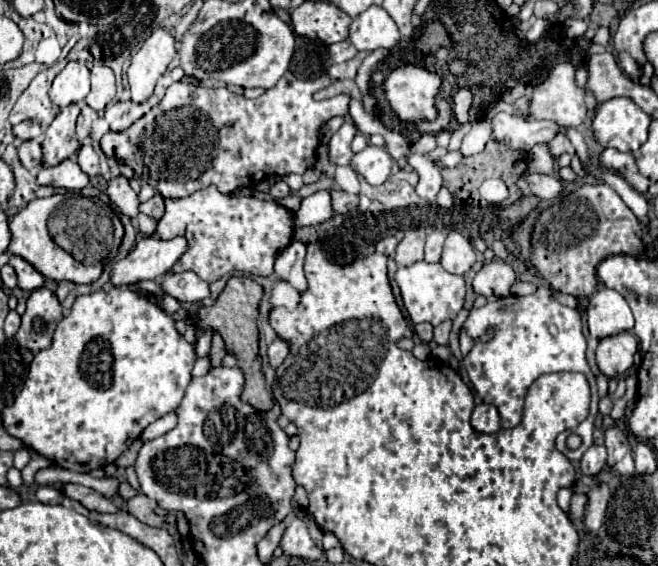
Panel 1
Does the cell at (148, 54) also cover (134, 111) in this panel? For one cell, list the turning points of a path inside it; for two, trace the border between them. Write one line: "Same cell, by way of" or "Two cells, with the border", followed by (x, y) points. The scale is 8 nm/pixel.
Two cells, with the border (128, 98), (131, 101), (134, 101), (137, 105), (142, 104), (153, 95), (155, 87), (160, 83)

